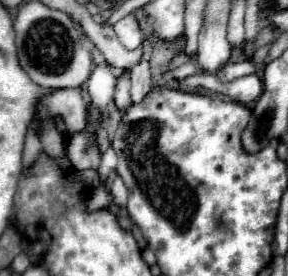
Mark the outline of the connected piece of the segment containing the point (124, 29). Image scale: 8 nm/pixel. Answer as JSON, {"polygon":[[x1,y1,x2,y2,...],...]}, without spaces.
{"polygon":[[123,17,113,29,115,29,121,45,127,49,135,49,143,43,143,33,141,33,137,17]]}

